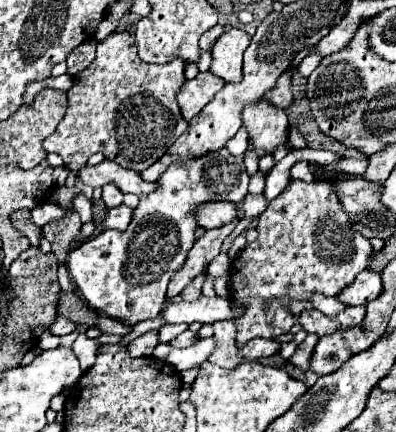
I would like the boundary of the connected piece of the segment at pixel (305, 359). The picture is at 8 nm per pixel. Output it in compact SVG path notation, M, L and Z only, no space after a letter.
M307 334L307 338L297 346L295 354L289 358L289 362L301 370L309 370L309 354L313 352L313 346L317 344L317 334Z

